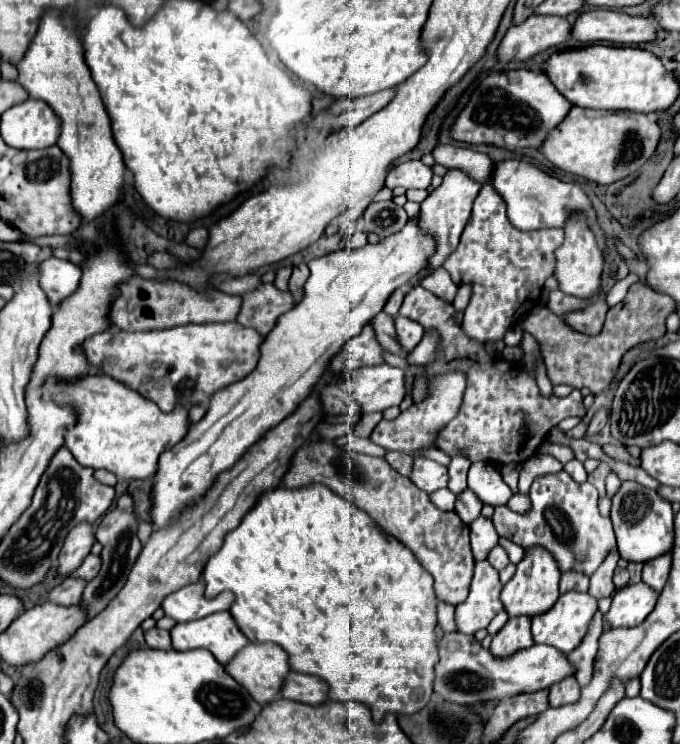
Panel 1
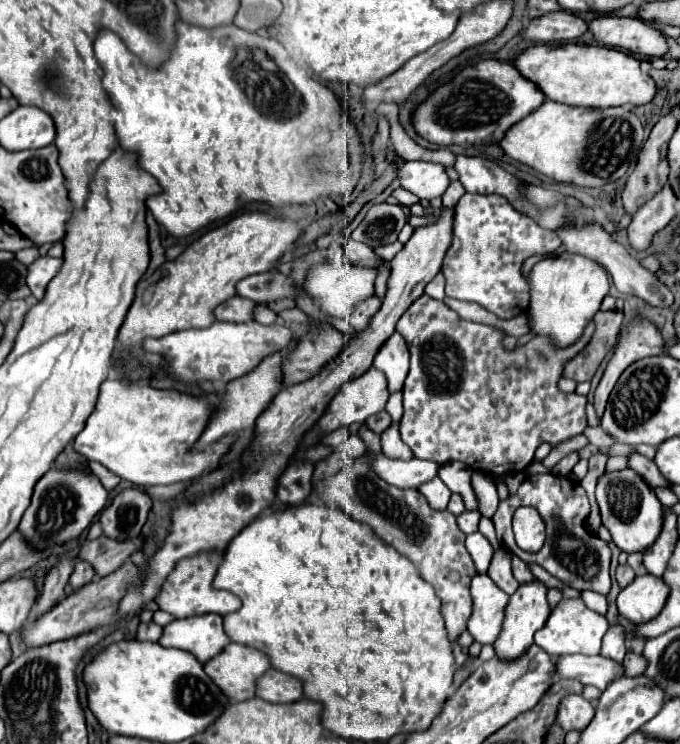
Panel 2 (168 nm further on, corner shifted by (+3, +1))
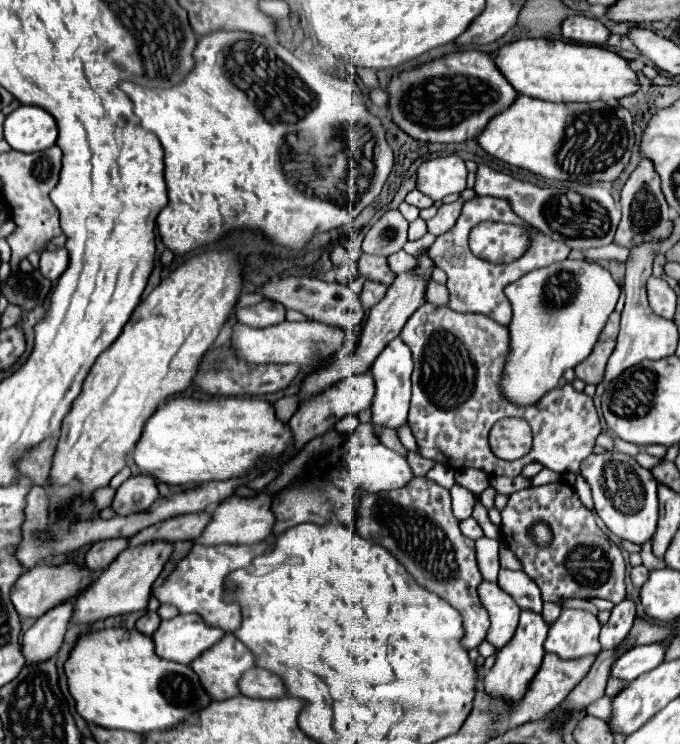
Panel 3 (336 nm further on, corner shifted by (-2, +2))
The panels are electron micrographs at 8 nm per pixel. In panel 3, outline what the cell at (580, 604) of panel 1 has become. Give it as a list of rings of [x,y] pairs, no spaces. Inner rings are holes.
[[[567,608],[551,624],[549,636],[545,640],[545,650],[555,652],[563,660],[595,656],[601,652],[599,630],[601,624],[595,614],[587,610]]]

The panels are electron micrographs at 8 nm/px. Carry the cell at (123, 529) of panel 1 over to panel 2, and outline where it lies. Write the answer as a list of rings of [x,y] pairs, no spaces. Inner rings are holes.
[[[130,487],[120,491],[110,505],[100,513],[100,523],[106,537],[132,539],[138,537],[152,509],[152,499],[146,491]]]

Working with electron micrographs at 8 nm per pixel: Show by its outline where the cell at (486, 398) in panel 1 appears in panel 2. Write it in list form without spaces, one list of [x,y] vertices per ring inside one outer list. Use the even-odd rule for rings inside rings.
[[[422,295],[410,305],[404,317],[400,317],[396,331],[406,339],[410,349],[410,373],[404,383],[400,437],[416,459],[434,461],[438,465],[460,461],[474,471],[490,471],[486,475],[502,477],[506,473],[524,471],[542,443],[556,447],[586,429],[588,399],[578,393],[562,393],[558,381],[562,379],[564,365],[576,357],[592,337],[594,323],[588,325],[582,341],[576,341],[576,345],[570,345],[568,349],[554,349],[546,337],[532,337],[526,345],[518,345],[510,351],[502,345],[502,339],[506,337],[502,329],[466,321],[442,301]]]

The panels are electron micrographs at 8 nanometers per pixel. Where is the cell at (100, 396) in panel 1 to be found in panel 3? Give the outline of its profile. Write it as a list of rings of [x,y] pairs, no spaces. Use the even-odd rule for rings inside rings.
[[[175,396],[161,404],[145,422],[141,438],[127,456],[133,458],[141,474],[181,486],[245,476],[245,472],[259,464],[263,454],[273,456],[275,452],[277,456],[289,448],[289,442],[287,426],[275,418],[271,404],[265,400],[227,396],[197,400]]]

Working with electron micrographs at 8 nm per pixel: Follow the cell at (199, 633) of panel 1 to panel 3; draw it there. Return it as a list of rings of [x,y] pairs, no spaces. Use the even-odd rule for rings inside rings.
[[[179,614],[177,618],[163,620],[159,630],[153,634],[155,652],[161,658],[173,662],[191,664],[207,648],[217,644],[225,632],[217,626],[205,624],[197,614]]]

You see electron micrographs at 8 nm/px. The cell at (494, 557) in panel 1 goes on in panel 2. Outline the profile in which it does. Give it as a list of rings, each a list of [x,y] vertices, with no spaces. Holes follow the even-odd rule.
[[[500,549],[500,551],[494,553],[492,565],[488,569],[488,575],[508,595],[512,595],[520,587],[520,583],[512,575],[512,569],[510,569],[510,553],[506,549]]]

